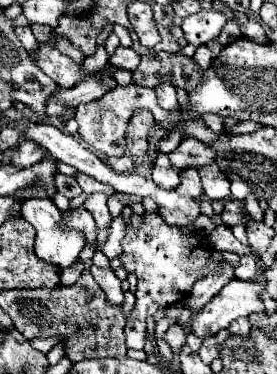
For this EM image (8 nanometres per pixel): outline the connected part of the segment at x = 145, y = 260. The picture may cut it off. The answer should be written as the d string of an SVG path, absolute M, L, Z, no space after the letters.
M143 214L145 222L137 232L131 228L127 230L127 236L123 238L123 254L119 256L127 272L135 272L137 276L137 292L135 292L135 308L127 316L125 324L125 338L127 348L143 350L147 330L145 320L147 316L153 316L153 312L167 308L179 300L183 300L193 284L203 278L205 274L217 270L221 262L215 262L209 258L209 242L203 234L181 234L177 226L165 224L165 220L157 214Z

